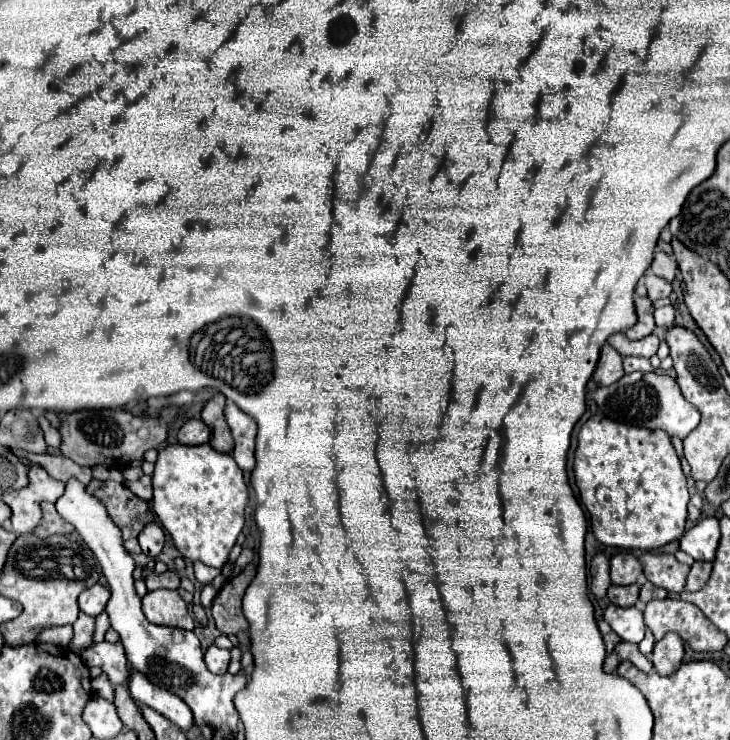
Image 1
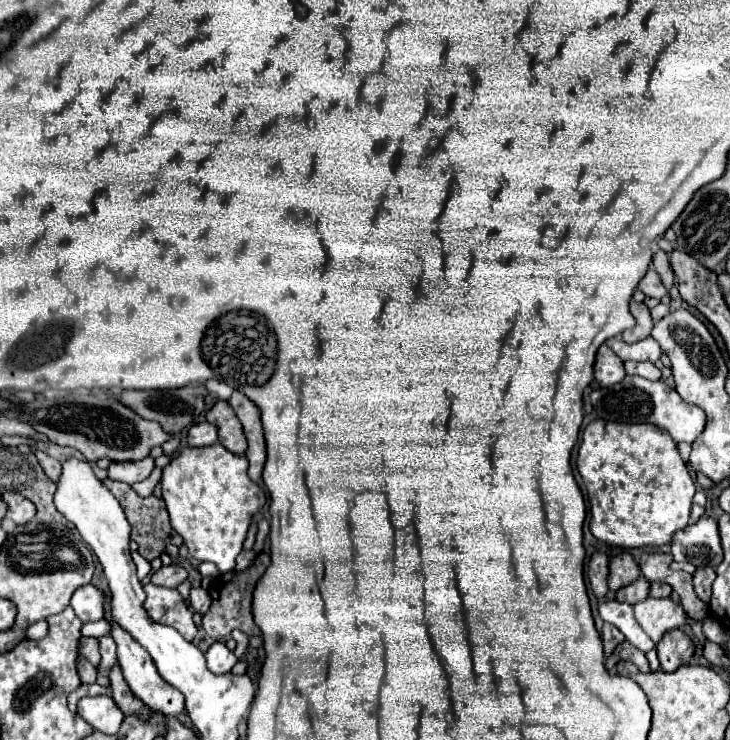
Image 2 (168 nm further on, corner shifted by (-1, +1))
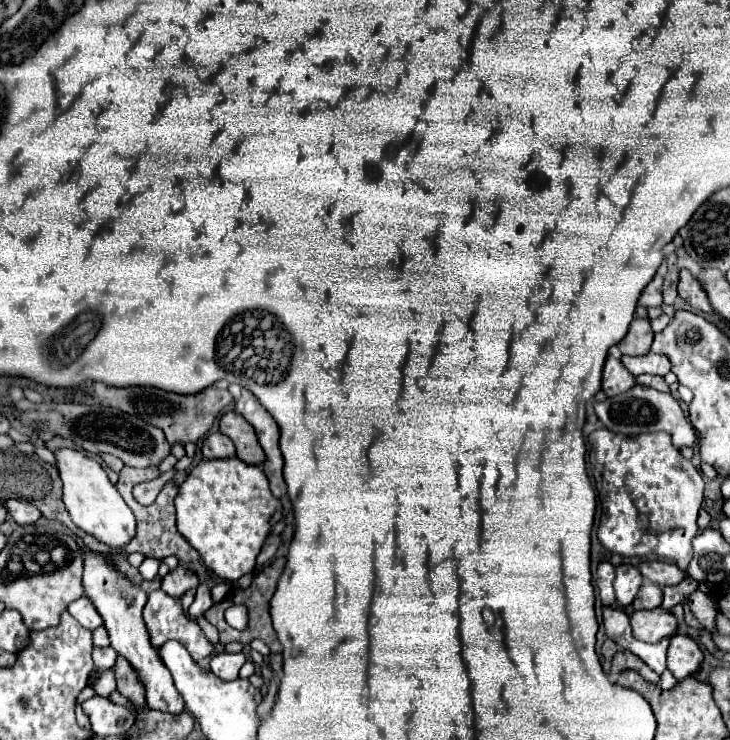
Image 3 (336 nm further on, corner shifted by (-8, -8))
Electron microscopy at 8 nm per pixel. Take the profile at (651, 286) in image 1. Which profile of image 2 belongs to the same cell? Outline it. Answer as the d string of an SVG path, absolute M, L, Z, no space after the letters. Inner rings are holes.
M650 266L650 270L646 272L646 276L640 280L640 284L638 284L638 288L646 294L646 296L652 296L652 298L662 298L662 296L666 296L668 294L668 290L664 288L664 284L662 284L662 280L656 276L656 272L654 272L654 268Z

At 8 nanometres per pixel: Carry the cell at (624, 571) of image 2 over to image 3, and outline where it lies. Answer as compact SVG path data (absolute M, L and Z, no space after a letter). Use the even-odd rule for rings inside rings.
M619 565L617 567L617 577L615 577L615 593L617 593L617 603L621 607L629 607L643 583L643 577L637 567L633 565Z

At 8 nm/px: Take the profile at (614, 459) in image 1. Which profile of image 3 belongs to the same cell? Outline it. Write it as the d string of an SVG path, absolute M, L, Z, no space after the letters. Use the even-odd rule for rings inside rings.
M597 429L589 435L589 445L591 445L591 451L589 451L589 463L591 463L591 471L593 471L593 477L595 477L595 487L597 487L597 493L599 493L599 501L601 501L601 507L603 507L603 517L601 517L601 525L597 529L597 537L601 541L601 545L605 549L609 549L611 553L617 553L621 557L643 557L643 555L651 555L655 553L657 557L667 557L667 559L673 559L677 563L677 567L685 573L685 579L689 579L687 575L687 565L693 557L693 547L691 547L691 539L697 535L699 527L697 527L697 515L699 515L699 509L701 509L701 503L704 501L704 488L705 482L703 475L693 467L693 463L687 459L687 469L685 469L685 459L683 455L679 453L677 447L673 447L673 443L669 441L669 435L667 433L643 433L639 437L627 437L627 435L617 435L617 433L611 433L609 429Z

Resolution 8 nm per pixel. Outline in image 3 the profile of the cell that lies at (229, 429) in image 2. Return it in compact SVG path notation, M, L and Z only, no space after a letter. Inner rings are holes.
M229 411L219 421L221 433L225 433L237 449L237 457L251 465L263 465L265 463L265 451L261 449L255 429L251 423L247 423L239 413Z

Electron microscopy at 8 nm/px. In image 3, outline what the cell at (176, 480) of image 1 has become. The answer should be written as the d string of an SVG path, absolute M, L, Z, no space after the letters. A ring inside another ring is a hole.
M203 459L181 483L175 499L177 529L199 551L205 565L225 581L253 573L257 555L271 533L271 519L281 509L281 501L273 497L269 481L261 467L231 459Z

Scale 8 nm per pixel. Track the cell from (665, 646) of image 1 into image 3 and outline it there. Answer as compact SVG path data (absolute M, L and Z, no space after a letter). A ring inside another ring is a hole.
M673 635L667 649L667 669L677 677L677 681L693 675L703 663L703 653L699 645L687 635Z

